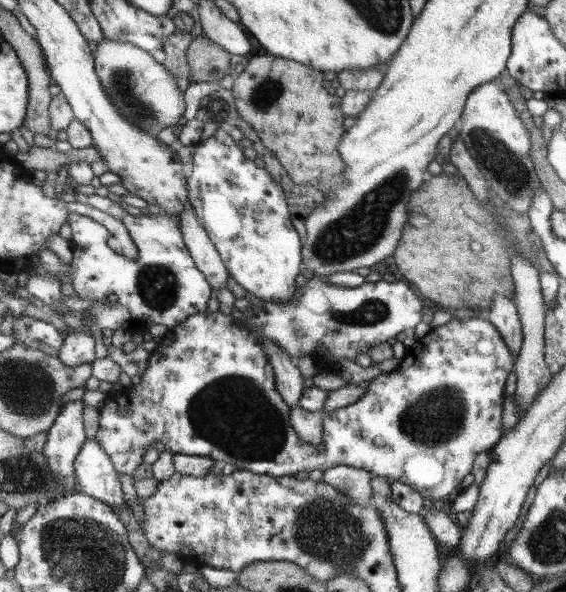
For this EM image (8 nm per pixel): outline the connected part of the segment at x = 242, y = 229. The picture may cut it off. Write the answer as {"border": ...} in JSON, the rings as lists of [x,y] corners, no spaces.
{"border":[[[219,127],[192,150],[189,163],[189,202],[196,222],[206,231],[220,255],[230,278],[245,292],[262,302],[286,304],[293,300],[294,278],[300,270],[300,237],[289,219],[285,194],[280,185],[264,170],[248,162],[236,142]]]}

